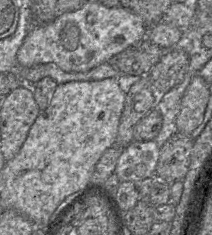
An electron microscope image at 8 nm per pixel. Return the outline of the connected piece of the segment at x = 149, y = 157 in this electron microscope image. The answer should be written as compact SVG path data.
M154 140L132 141L120 155L115 174L121 182L140 182L155 175L160 147Z

